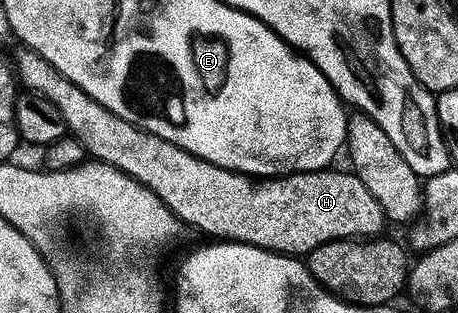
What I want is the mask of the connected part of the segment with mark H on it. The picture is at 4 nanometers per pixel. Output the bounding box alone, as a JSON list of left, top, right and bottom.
[16,47,388,258]

